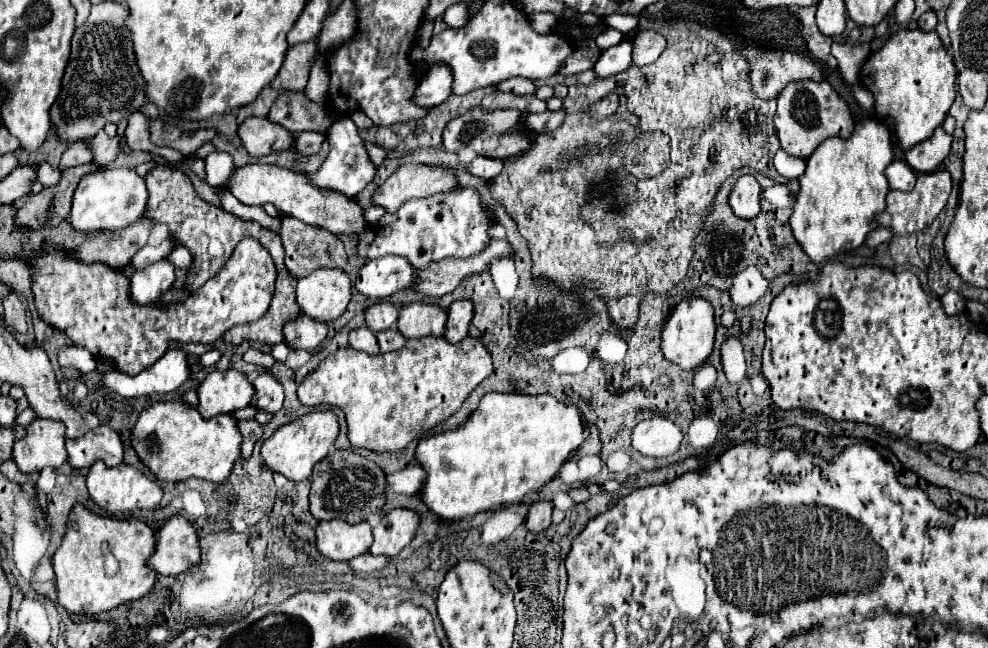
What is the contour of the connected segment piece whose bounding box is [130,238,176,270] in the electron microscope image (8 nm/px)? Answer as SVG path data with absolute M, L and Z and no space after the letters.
M166 238L166 240L160 242L158 246L146 244L144 248L140 248L140 252L136 252L136 256L132 256L130 268L140 270L140 268L146 268L148 264L154 264L154 262L158 262L158 260L164 260L164 258L172 252L174 246L176 246L176 244L174 244L172 238Z

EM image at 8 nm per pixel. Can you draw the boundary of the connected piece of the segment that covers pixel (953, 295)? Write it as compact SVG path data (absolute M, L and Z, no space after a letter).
M954 290L946 292L946 294L940 298L940 302L942 302L942 306L944 306L944 310L946 310L948 316L956 316L956 314L966 312L966 298L962 298L962 296L960 296L958 292L954 292Z

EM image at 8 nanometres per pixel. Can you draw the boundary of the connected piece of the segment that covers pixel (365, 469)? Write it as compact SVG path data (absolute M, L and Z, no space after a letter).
M332 450L312 472L312 490L310 490L310 512L320 520L340 518L350 524L362 522L370 514L382 514L382 504L386 500L386 476L378 464L352 450Z

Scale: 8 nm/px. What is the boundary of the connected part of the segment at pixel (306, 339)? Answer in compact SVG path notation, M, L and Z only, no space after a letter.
M300 314L296 320L288 320L284 324L284 342L288 342L288 348L304 348L314 350L328 334L328 328L324 322L312 320L306 314Z

